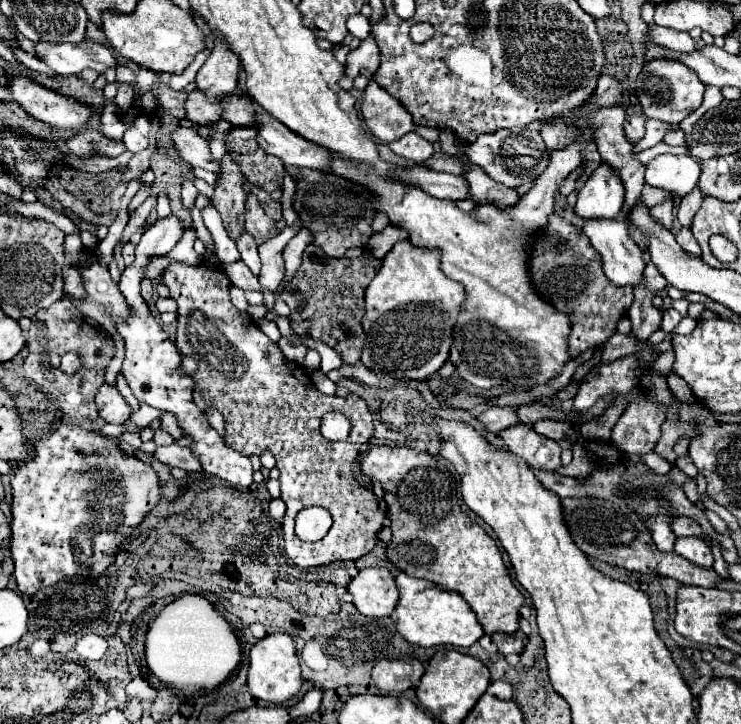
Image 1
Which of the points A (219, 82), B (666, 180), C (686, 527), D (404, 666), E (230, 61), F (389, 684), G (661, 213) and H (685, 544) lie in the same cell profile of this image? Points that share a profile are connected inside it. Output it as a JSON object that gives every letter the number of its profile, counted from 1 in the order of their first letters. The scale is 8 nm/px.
{"A":1,"B":2,"C":3,"D":4,"E":1,"F":4,"G":5,"H":6}

